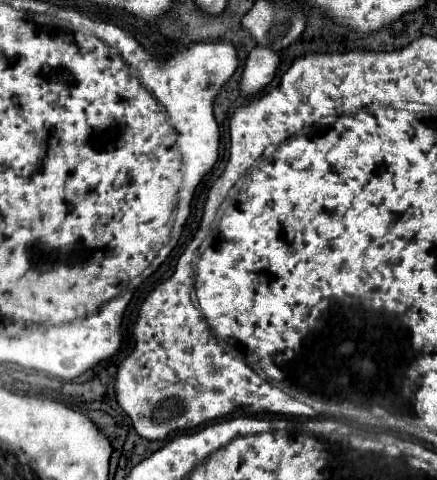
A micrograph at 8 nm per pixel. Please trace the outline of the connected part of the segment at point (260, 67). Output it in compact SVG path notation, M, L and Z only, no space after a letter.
M254 47L246 59L242 79L240 79L240 93L244 97L252 97L260 93L276 75L280 63L280 53L266 49L266 47Z

